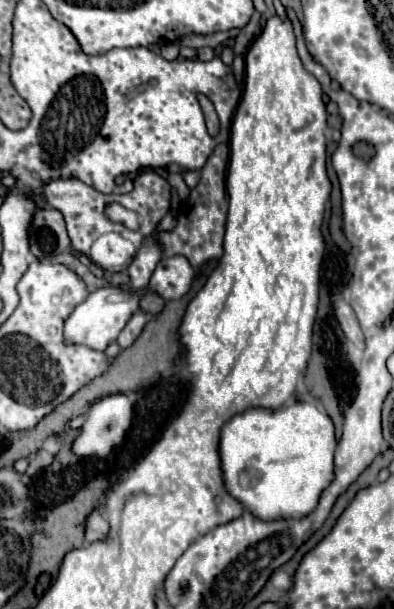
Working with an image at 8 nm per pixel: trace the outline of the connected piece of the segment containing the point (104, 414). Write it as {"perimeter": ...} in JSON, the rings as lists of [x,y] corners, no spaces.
{"perimeter":[[[112,394],[92,404],[84,414],[84,424],[80,426],[80,434],[72,440],[72,452],[80,458],[108,458],[114,448],[124,444],[126,432],[134,422],[134,398],[128,394]]]}

